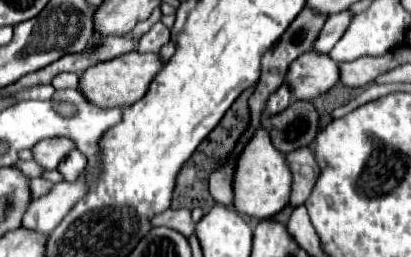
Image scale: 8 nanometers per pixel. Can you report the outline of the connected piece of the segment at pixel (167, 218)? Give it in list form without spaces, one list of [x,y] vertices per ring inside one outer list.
[[[167,209],[165,213],[157,215],[151,223],[155,227],[159,227],[159,225],[171,227],[171,229],[183,233],[185,237],[195,235],[195,221],[191,219],[191,211],[189,209]]]

